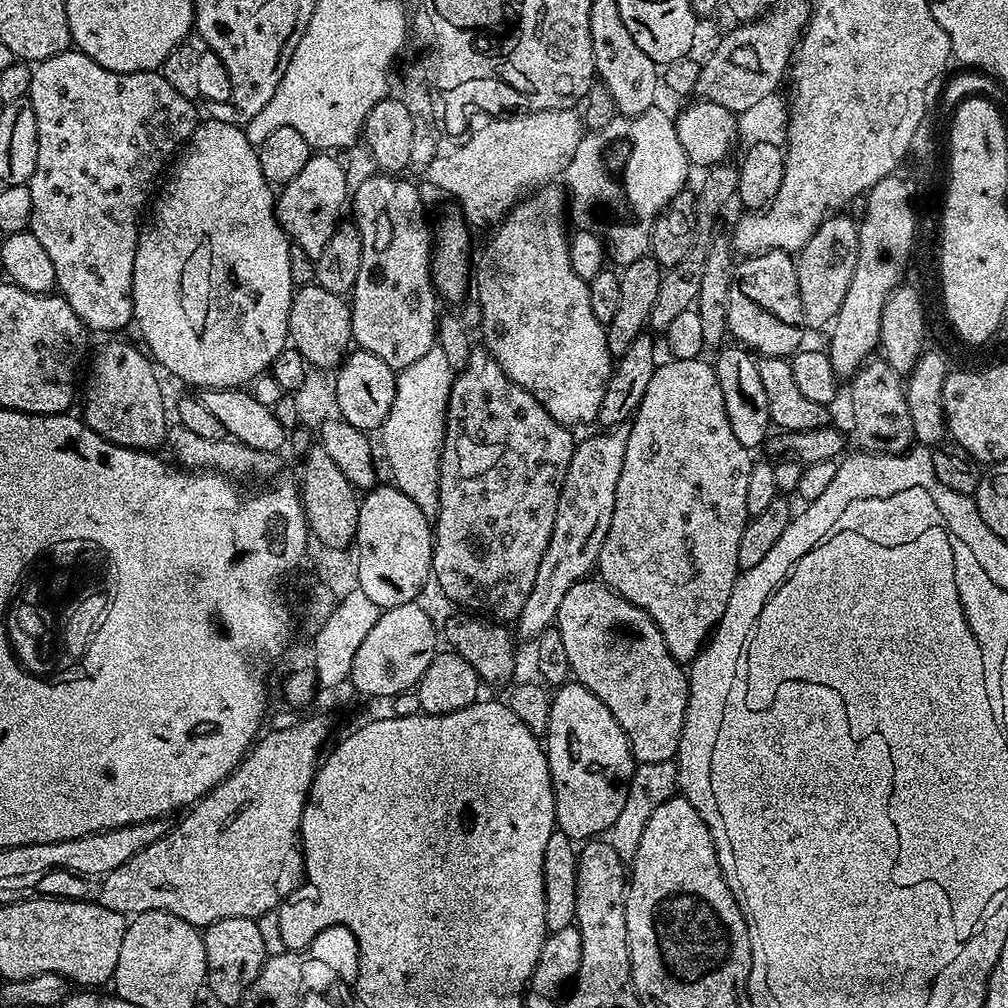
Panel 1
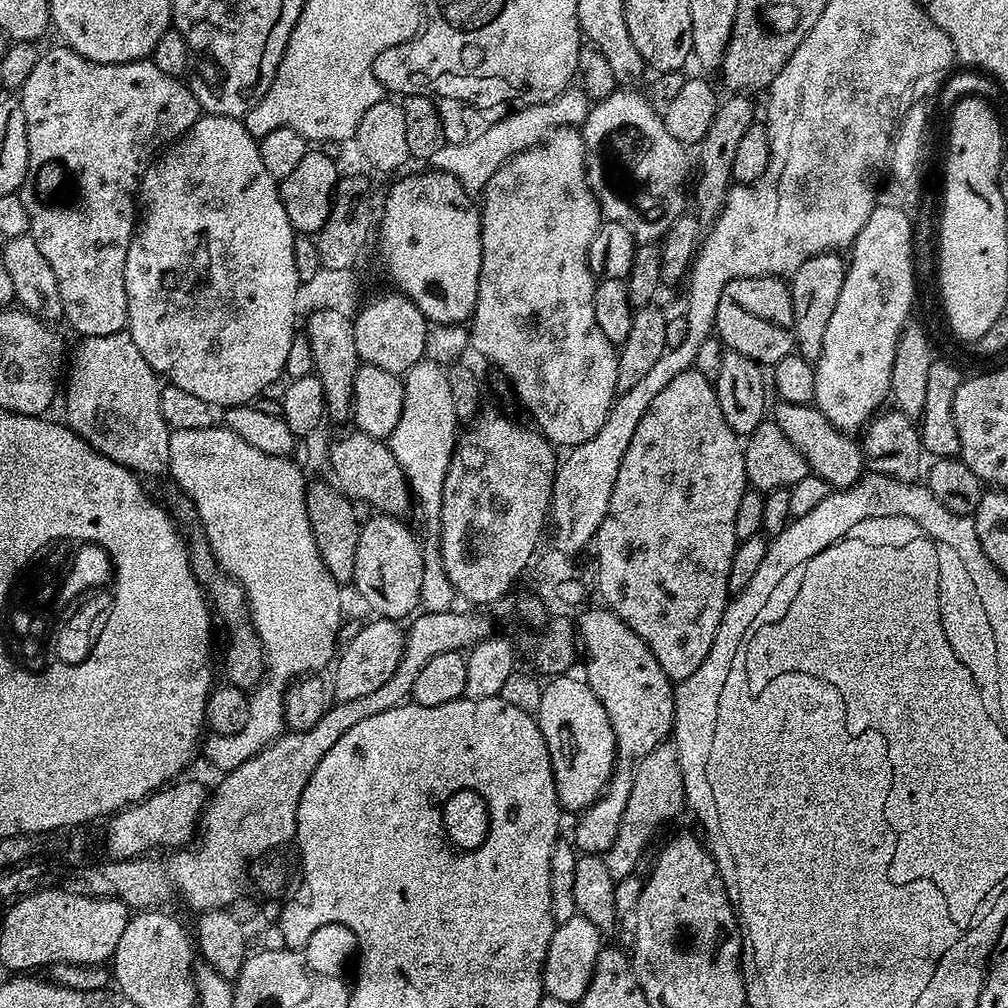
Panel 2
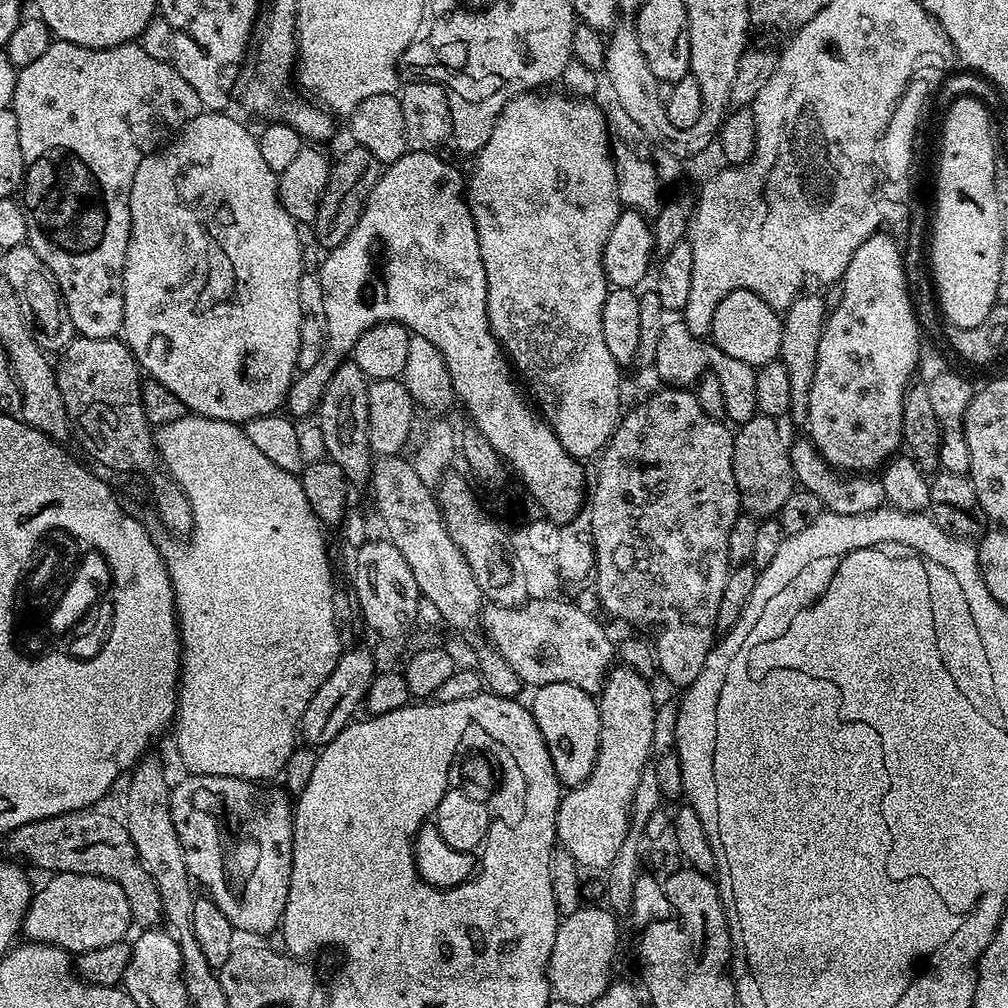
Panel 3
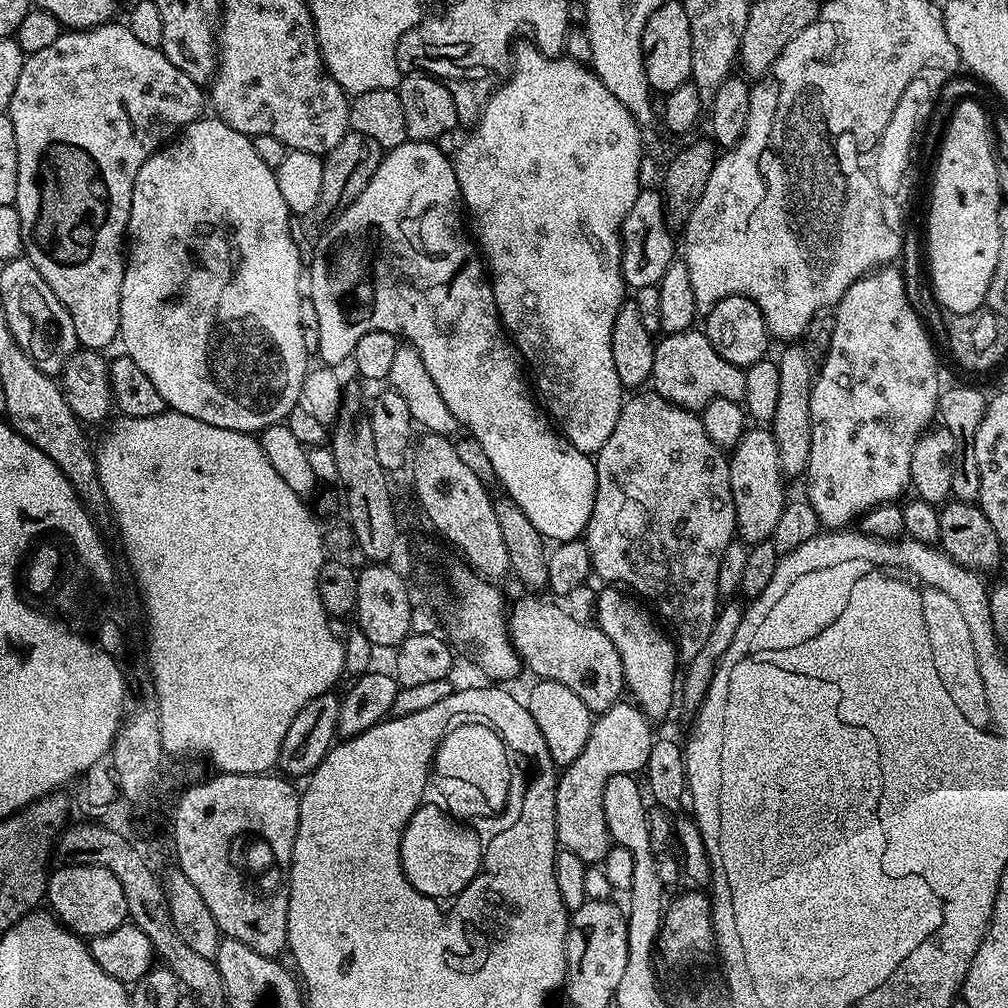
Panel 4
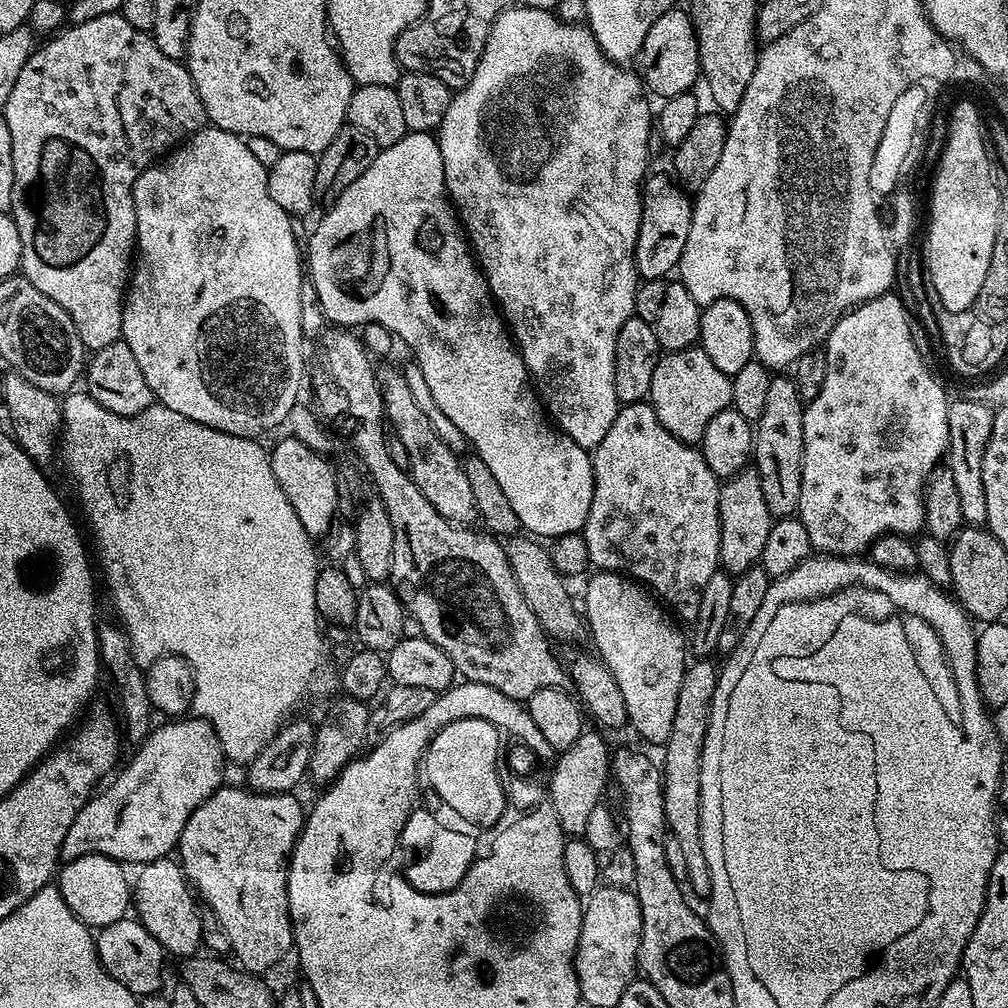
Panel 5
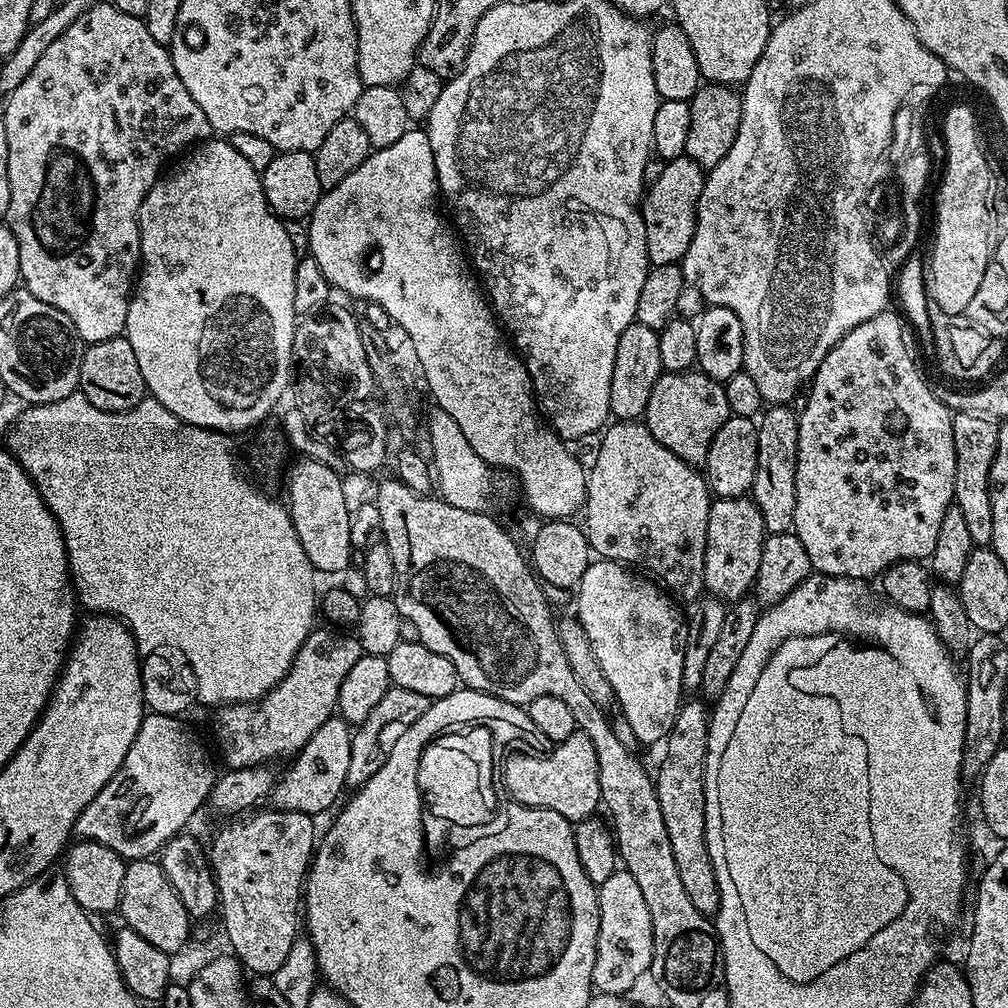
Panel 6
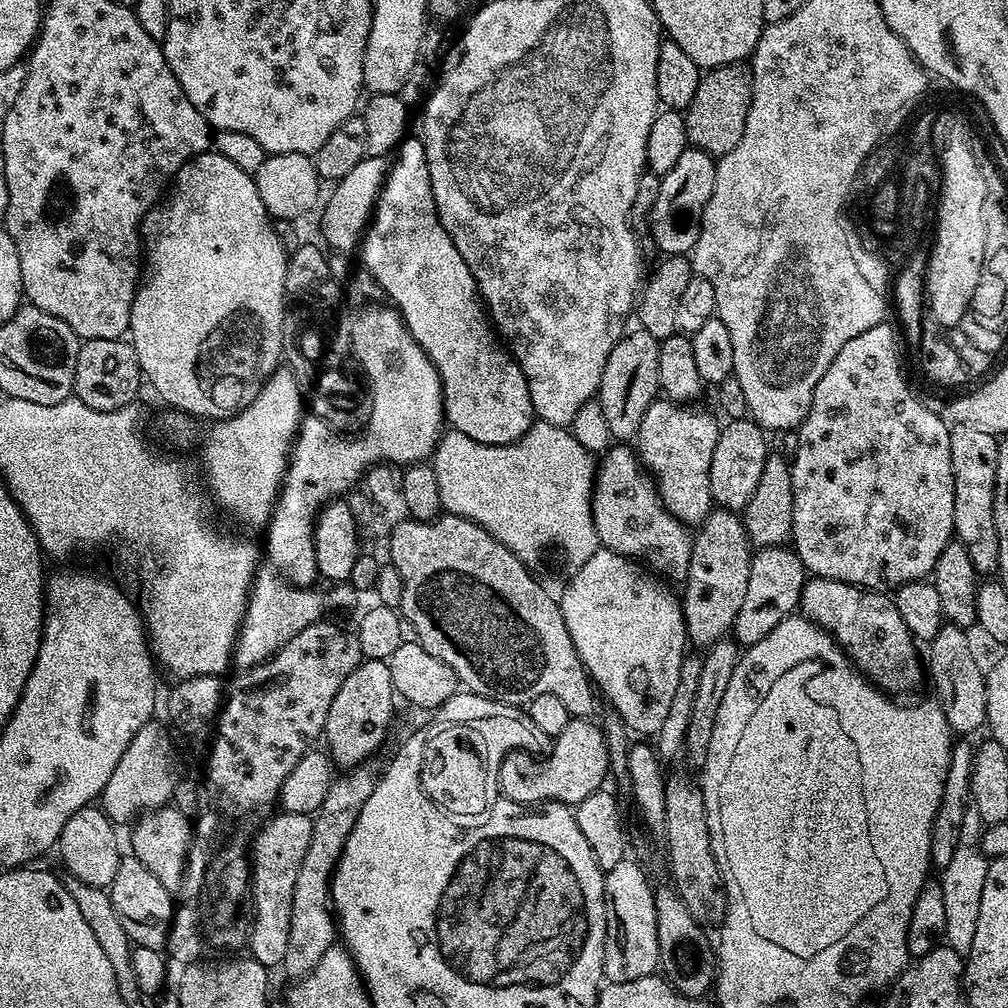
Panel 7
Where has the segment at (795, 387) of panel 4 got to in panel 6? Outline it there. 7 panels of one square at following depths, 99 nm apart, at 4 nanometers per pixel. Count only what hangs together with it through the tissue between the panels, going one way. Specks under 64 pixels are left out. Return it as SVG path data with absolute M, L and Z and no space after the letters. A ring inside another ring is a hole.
M773 404L765 407L759 413L756 433L758 434L758 470L754 474L751 499L756 501L758 510L762 514L765 533L791 532L794 522L794 502L796 501L796 459L798 458L798 426L797 413L791 412L791 407L783 404Z

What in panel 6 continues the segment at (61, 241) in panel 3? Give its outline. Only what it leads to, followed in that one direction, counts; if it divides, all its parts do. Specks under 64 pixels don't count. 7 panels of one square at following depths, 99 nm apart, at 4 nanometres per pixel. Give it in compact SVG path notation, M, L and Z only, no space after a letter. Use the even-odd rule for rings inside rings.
M110 2L96 3L86 10L86 14L66 26L66 34L62 34L62 38L57 38L46 49L46 54L38 58L34 70L30 70L26 82L9 94L3 104L2 118L6 122L6 138L10 145L10 210L6 223L18 242L23 287L34 294L34 298L42 298L42 302L54 306L54 310L62 310L62 314L74 322L74 330L78 330L85 345L123 336L128 301L140 267L140 207L148 191L161 179L163 172L160 171L171 156L179 157L185 150L213 135L210 118L202 114L202 106L198 106L198 102L190 98L186 86L182 86L182 78L178 78L178 70L174 70L171 51L165 45L154 42L141 17L122 14L122 10Z

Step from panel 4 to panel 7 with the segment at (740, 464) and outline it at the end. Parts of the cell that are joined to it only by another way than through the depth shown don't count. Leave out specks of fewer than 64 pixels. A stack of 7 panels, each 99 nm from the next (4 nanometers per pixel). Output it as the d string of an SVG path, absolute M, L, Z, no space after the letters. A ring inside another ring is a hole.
M717 507L695 529L688 579L682 584L682 607L688 639L700 650L708 649L711 644L729 635L738 609L746 599L753 551L744 521L735 511Z

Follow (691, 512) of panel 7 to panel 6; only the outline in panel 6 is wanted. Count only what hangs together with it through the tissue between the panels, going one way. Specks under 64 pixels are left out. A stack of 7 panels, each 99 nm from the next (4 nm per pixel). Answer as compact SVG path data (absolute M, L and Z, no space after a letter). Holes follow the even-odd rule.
M699 370L661 371L654 382L654 390L650 390L650 402L646 402L642 420L648 425L650 434L666 446L666 450L678 454L678 458L687 464L700 466L704 463L714 434L722 430L722 422L726 422L731 415L730 402L726 402L726 390L721 381Z

